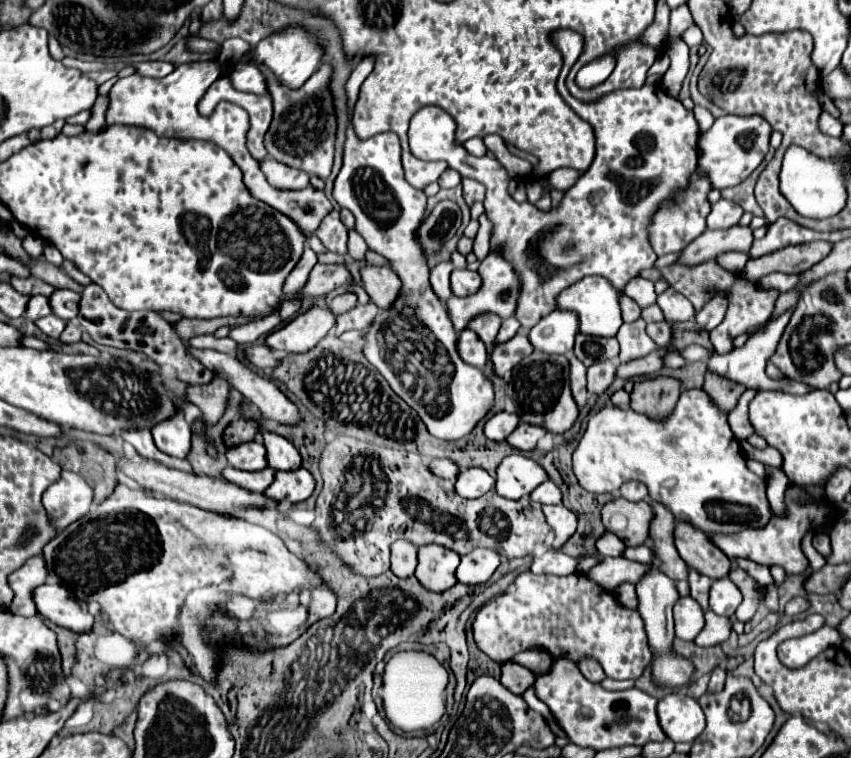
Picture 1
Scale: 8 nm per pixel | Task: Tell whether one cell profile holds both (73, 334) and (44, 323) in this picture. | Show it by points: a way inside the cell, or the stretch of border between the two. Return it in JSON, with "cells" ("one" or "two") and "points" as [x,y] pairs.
{"cells":"two","points":[[58,341],[61,337],[61,334],[63,334],[63,332],[66,330],[67,322]]}

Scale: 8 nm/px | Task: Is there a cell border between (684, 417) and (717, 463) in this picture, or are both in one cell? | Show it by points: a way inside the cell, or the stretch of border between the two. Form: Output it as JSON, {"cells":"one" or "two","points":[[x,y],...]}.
{"cells":"one","points":[[699,444]]}

